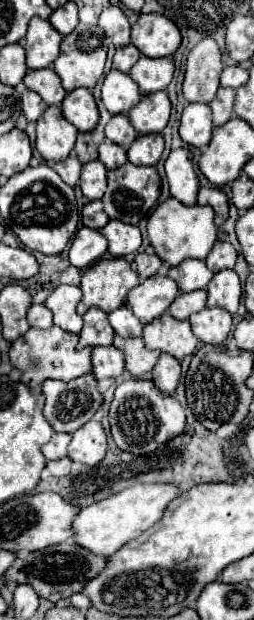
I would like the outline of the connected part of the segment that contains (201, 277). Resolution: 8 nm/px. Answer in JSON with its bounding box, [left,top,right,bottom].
[169,259,213,291]

